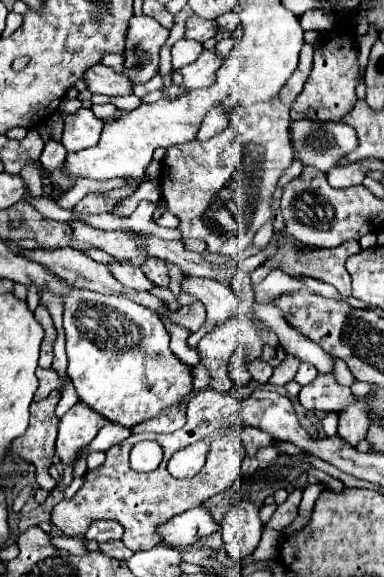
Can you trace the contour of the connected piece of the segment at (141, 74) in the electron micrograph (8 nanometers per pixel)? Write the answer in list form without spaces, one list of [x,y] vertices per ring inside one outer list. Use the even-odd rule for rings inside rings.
[[[133,16],[129,22],[127,44],[125,44],[125,76],[133,82],[147,82],[159,74],[159,50],[169,38],[155,18]]]

